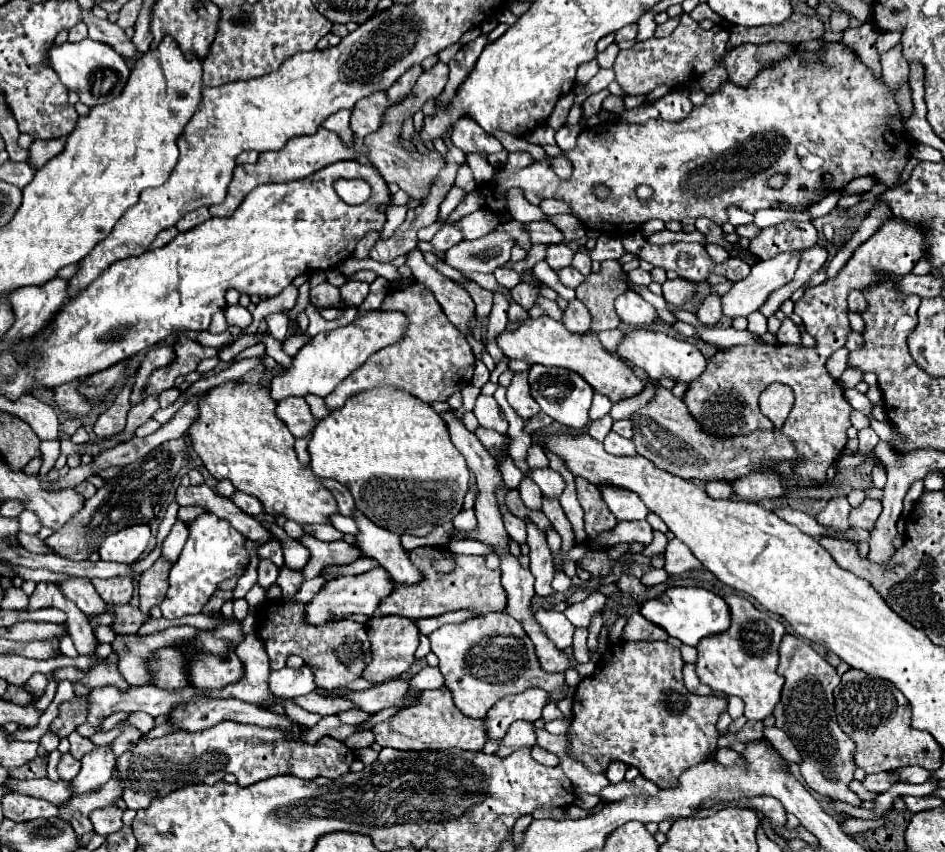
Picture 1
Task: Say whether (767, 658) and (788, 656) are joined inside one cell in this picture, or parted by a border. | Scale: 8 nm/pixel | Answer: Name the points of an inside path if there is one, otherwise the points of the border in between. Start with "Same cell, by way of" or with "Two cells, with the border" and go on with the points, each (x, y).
Two cells, with the border (774, 716), (777, 704), (780, 702), (783, 689), (782, 676), (777, 672), (778, 653), (782, 642), (782, 637), (786, 633)

